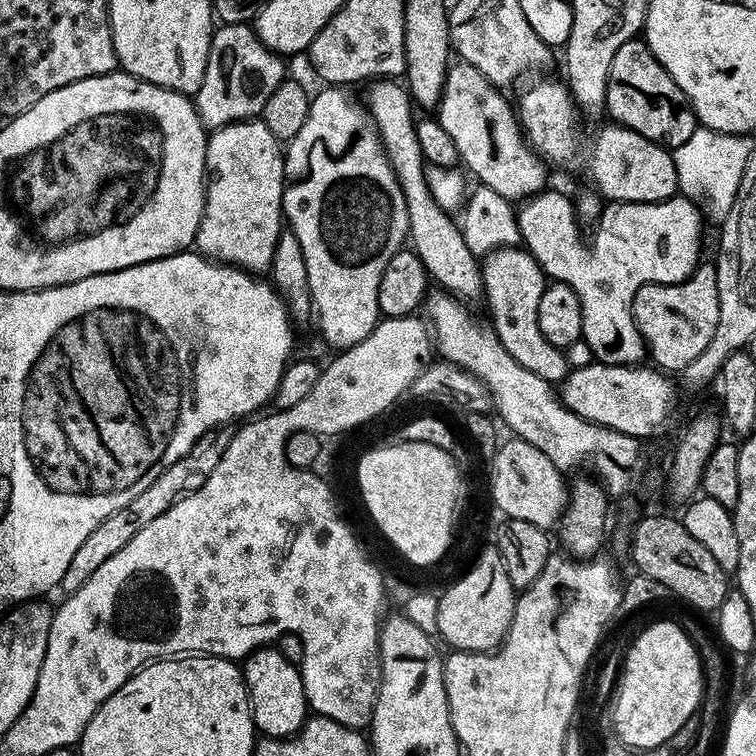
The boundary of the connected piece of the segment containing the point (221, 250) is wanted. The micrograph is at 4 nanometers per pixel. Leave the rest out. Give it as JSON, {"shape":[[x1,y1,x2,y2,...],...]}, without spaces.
{"shape":[[260,118,239,120,237,124,217,128,208,138,204,171,210,175,206,180,204,217,196,231,195,251,218,264,231,264,234,268,243,268,253,274,267,273,272,267,272,259,282,231,286,181,281,141,276,140,274,134,270,134]]}

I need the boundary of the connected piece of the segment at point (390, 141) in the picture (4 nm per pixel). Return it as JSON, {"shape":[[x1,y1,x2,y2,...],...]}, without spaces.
{"shape":[[381,78,369,85,366,107,368,115,376,123,380,132,380,140,388,151,388,160,396,172,398,182,402,186,402,194,406,198,408,210,408,235,410,248,418,254,429,277,436,280,443,291,451,292,461,302,480,300,484,294,484,274,478,257,466,246,461,232,461,225,451,220,449,213,434,202,432,191,428,185,426,161,422,146,418,144,416,133,417,117,412,116,414,104,407,89,390,78]]}

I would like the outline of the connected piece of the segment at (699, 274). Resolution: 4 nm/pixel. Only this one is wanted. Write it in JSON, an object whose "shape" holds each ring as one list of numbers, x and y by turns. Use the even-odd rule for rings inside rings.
{"shape":[[712,262,702,264,680,284,643,284,632,303,632,313,640,328,640,333,644,335,650,360,652,356,651,363,668,374,683,373,684,368,690,366,690,362,694,362,694,358,698,358,698,354,702,354,706,346,710,346,710,338,714,338,714,330,718,330,720,299,718,298,716,266]]}

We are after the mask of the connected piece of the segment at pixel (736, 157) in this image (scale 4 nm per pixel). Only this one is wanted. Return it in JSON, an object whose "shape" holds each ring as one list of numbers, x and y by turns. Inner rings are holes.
{"shape":[[703,126,697,127,694,134,672,152,679,178,677,189,687,199,692,200,697,198,696,196,706,199,711,214,717,220,723,220,728,216,737,197,746,162,754,155,750,141,748,136,728,135]]}

